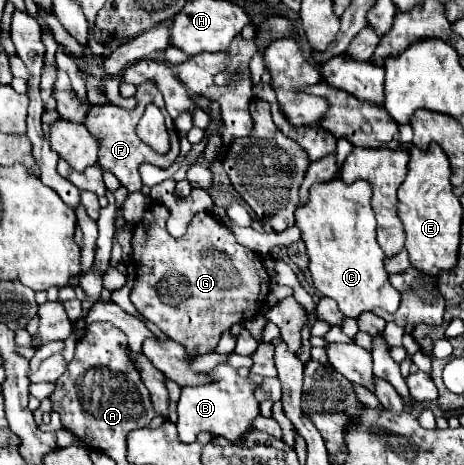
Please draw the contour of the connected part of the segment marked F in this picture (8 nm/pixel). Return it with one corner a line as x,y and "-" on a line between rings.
144,81
138,85
138,91
136,91
136,101
138,105
130,111
126,111
124,107
118,107
114,103
100,103
100,105
94,105
86,117
86,129
88,133
92,133
96,139
98,139
98,163
112,171
120,183
128,189
128,191
140,191
142,189
142,181
140,181
140,175
138,175
138,168
143,163
152,163
160,169
168,169
176,157
178,157
178,151
180,151
180,143
178,143
178,133
174,129
174,123
168,112
163,108
163,115
165,116
165,125
170,133
170,149
166,153
156,153
150,145
146,145
144,141
141,141
136,134
136,126
138,123
138,115
144,111
144,107
150,103
150,93
152,93
152,83
154,81

